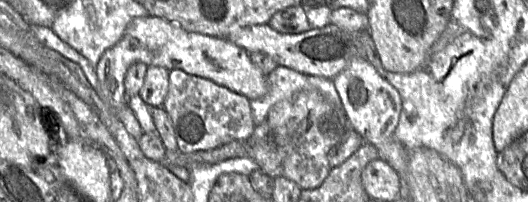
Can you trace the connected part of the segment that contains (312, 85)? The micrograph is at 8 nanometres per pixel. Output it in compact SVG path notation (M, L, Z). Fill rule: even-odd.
M277 66L267 75L267 93L258 99L250 100L253 121L260 125L267 120L270 108L276 103L293 97L303 90L318 91L336 108L342 102L332 79L308 75L284 66Z

